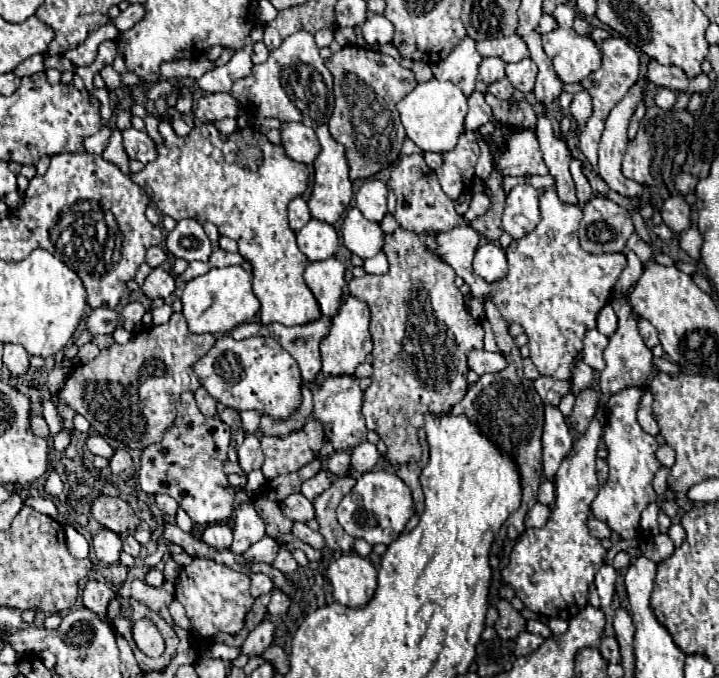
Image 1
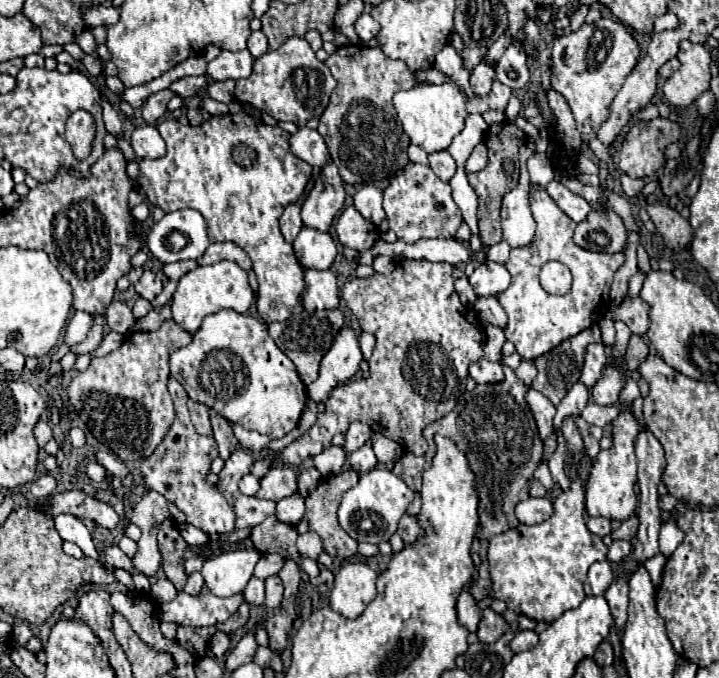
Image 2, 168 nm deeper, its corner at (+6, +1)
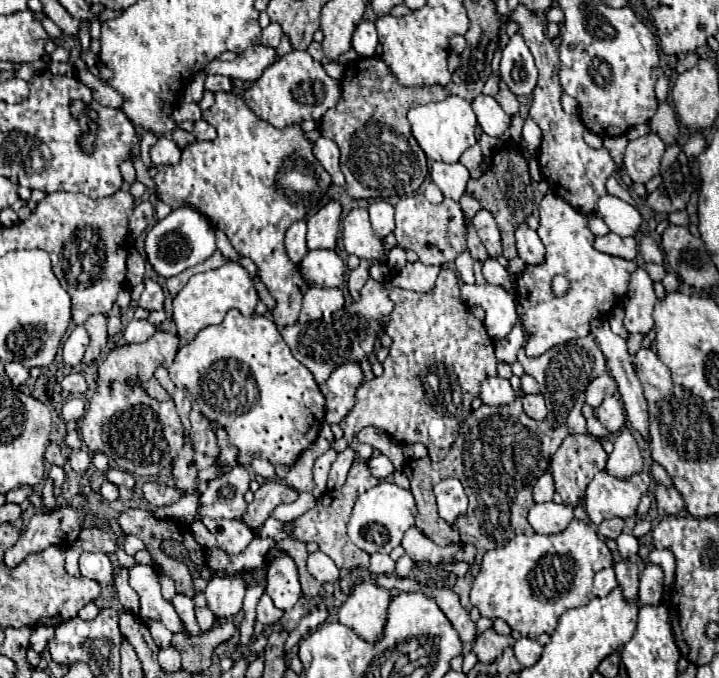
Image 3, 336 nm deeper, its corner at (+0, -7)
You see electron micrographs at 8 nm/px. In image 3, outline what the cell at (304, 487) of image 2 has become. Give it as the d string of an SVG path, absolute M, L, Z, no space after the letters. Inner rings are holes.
M317 438L307 450L305 450L289 468L285 482L295 488L297 492L311 492L315 488L313 482L312 468L314 461L327 450L330 449L330 443L325 438Z

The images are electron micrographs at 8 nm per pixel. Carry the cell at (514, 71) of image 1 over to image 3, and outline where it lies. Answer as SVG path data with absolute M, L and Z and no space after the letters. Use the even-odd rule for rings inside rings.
M519 34L511 36L501 56L501 80L517 96L531 94L537 84L537 68L533 56Z

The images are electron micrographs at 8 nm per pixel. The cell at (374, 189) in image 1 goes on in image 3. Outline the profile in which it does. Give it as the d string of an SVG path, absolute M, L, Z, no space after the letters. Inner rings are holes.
M375 200L369 206L369 218L371 218L371 226L373 230L385 238L389 232L395 230L395 220L393 220L393 206L385 200Z

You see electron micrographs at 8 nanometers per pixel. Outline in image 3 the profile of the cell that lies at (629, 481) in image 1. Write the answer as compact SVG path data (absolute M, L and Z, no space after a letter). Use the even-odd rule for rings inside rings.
M601 470L593 476L585 492L585 510L593 524L601 524L607 518L631 518L637 514L637 506L651 484L649 472L637 472L627 478L615 478Z

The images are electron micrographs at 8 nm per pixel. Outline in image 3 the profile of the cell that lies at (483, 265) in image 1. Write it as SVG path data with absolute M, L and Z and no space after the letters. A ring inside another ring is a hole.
M473 284L461 286L461 300L463 304L477 304L485 310L485 328L487 334L499 342L501 338L507 336L507 332L513 328L517 322L517 312L515 312L515 298L505 286L495 286L495 284Z

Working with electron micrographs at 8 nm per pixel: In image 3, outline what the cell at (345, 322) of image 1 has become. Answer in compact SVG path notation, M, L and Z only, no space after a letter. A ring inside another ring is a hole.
M347 362L331 372L329 380L321 384L325 396L325 422L337 424L355 404L355 390L363 380L363 370L357 362Z

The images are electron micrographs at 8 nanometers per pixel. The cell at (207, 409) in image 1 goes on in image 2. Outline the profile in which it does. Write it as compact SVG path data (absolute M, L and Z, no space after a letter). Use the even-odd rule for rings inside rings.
M193 400L187 402L189 404L189 412L191 412L191 422L195 426L195 430L203 436L211 434L211 424L209 424L209 408L203 404L197 404Z

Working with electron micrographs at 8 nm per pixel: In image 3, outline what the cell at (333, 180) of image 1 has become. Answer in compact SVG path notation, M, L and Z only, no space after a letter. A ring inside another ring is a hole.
M331 200L315 216L307 220L307 248L335 248L341 220L341 204Z

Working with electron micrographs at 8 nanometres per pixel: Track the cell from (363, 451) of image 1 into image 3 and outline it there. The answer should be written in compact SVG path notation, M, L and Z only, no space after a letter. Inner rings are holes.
M379 454L379 456L371 456L371 460L367 460L367 466L369 466L369 470L371 470L371 474L375 476L375 478L379 478L379 480L383 480L383 478L387 478L387 476L391 476L393 474L393 462L385 456L385 454Z

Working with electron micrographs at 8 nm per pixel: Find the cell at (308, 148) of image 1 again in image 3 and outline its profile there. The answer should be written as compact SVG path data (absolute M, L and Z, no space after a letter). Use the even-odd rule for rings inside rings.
M321 136L315 144L313 144L313 154L315 158L321 162L321 166L331 174L333 178L333 184L339 184L343 186L345 184L345 178L339 170L339 148L333 140Z

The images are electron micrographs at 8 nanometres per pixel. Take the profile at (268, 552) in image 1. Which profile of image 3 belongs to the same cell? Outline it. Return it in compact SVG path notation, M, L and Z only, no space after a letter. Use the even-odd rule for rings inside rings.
M221 574L213 576L207 584L207 606L215 614L215 618L231 618L243 606L247 584L239 574Z

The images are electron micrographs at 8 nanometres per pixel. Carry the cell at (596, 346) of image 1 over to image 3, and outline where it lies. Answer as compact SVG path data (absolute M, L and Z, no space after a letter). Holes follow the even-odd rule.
M605 372L605 374L601 374L599 378L595 378L591 384L589 384L589 388L587 388L587 404L589 406L593 406L593 408L597 408L601 402L603 402L603 398L605 396L611 396L611 394L615 394L617 392L617 384L615 384L615 380L613 380L613 376L609 374L609 372Z

